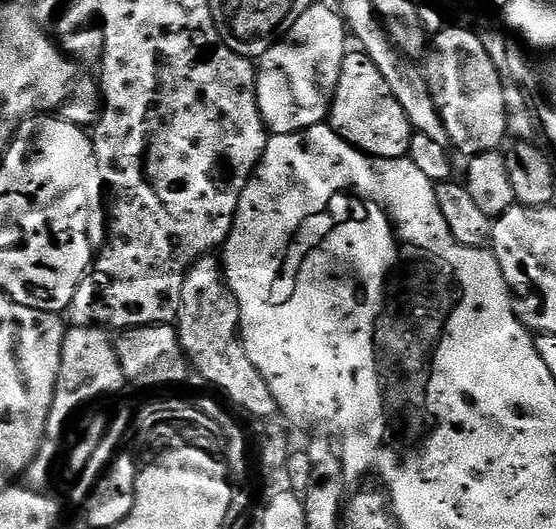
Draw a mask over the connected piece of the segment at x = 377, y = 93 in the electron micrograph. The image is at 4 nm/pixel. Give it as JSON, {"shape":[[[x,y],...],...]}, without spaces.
{"shape":[[[361,49],[347,50],[340,65],[340,81],[336,85],[334,100],[330,102],[328,125],[356,150],[373,155],[375,159],[404,159],[410,154],[412,128],[408,113],[400,109],[400,103],[377,69],[376,61]]]}

